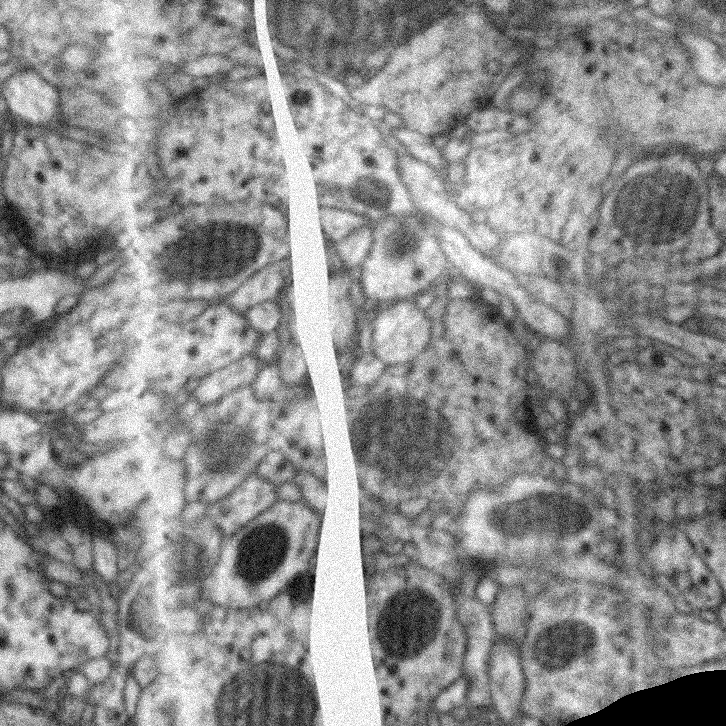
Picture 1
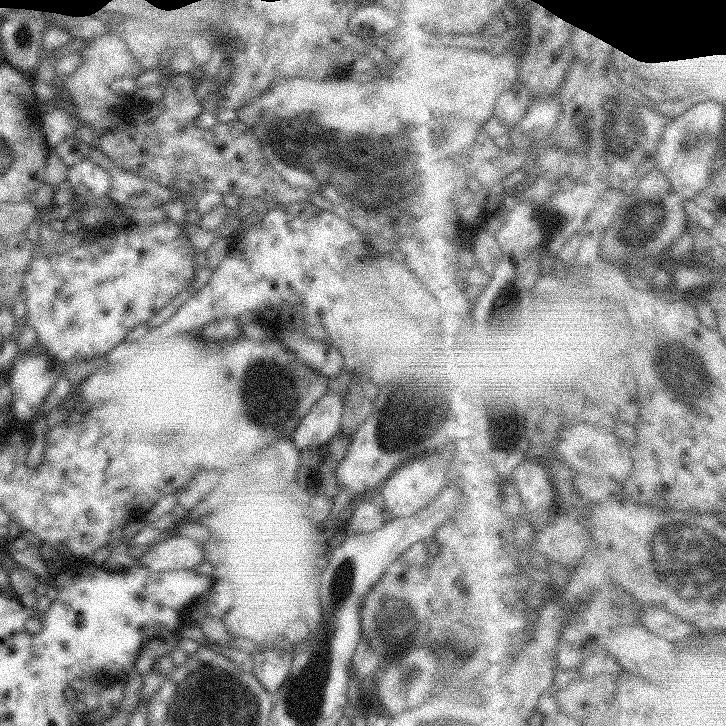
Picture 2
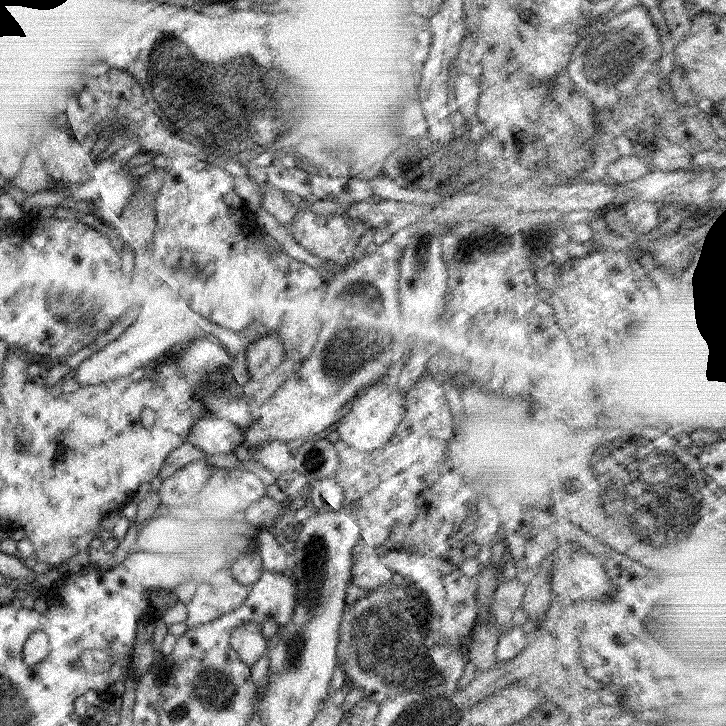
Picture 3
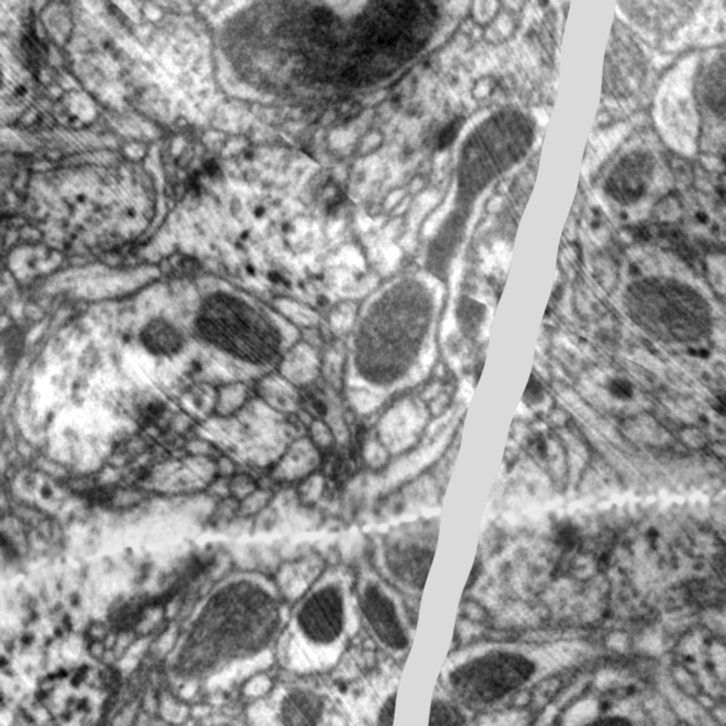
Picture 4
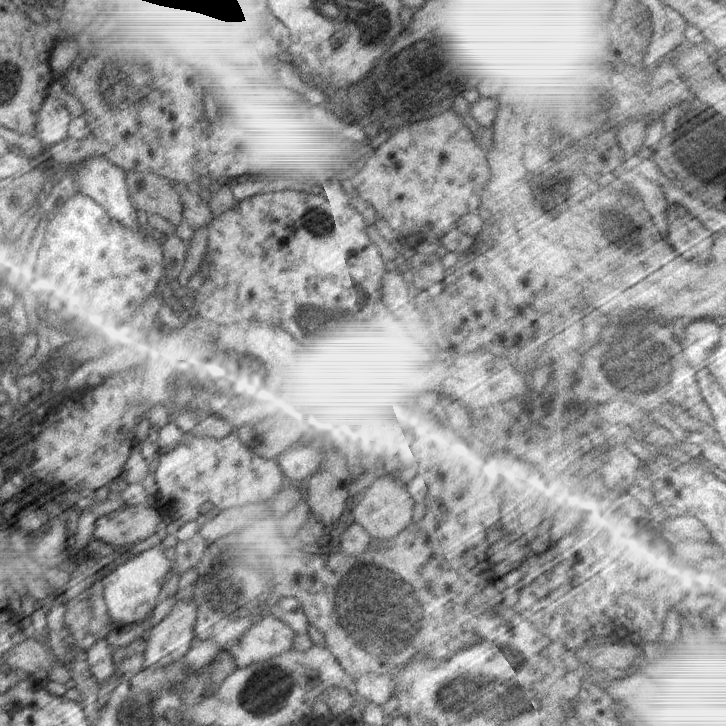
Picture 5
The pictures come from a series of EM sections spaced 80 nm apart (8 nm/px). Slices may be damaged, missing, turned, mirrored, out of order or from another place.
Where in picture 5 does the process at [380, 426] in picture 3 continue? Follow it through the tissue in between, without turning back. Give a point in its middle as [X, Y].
[383, 509]

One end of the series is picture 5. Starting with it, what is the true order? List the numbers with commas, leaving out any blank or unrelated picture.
5, 1, 4, 2, 3

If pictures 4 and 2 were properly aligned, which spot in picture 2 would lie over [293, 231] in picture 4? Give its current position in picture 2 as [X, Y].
[344, 280]

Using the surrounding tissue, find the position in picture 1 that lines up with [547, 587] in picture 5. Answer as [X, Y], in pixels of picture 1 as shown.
[598, 437]

